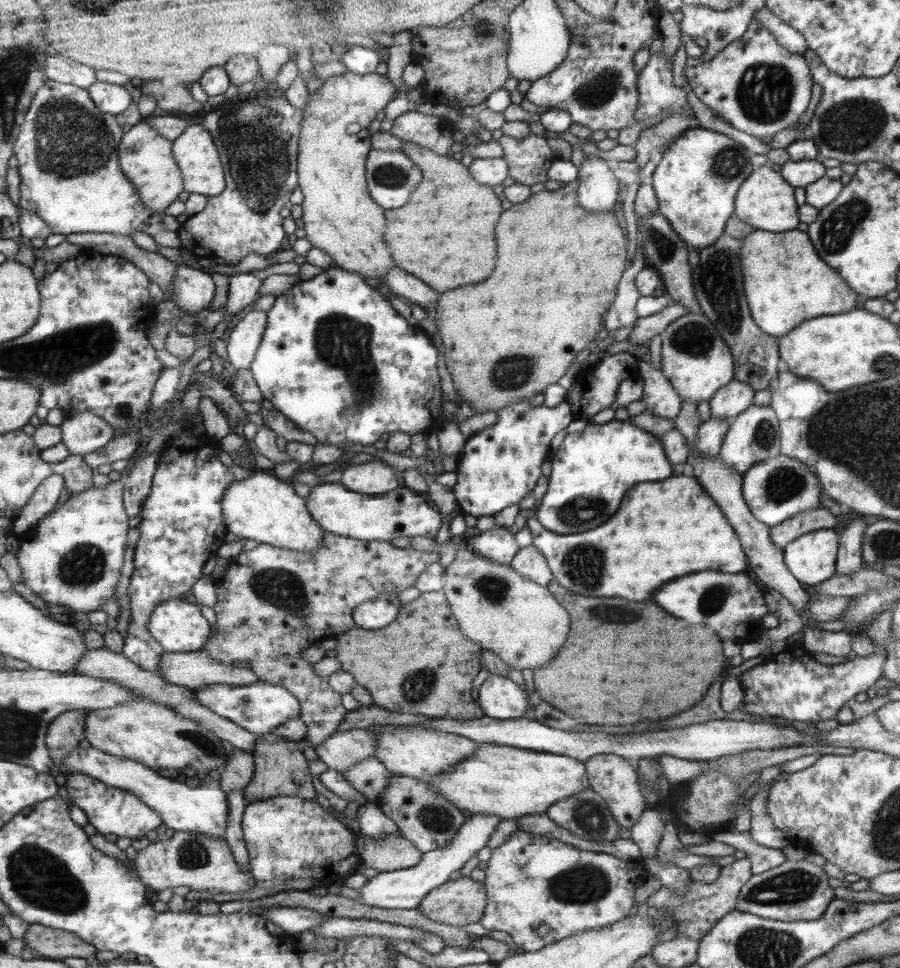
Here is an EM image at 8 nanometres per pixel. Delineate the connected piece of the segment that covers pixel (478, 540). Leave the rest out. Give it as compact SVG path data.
M499 526L472 536L470 546L477 555L501 565L509 565L520 552L514 534Z

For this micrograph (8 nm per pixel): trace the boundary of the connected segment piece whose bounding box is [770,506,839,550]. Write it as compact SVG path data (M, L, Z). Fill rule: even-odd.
M825 507L810 509L798 513L789 520L781 522L780 525L772 526L772 537L774 544L784 550L784 547L794 542L800 536L822 530L822 528L833 528L839 519Z

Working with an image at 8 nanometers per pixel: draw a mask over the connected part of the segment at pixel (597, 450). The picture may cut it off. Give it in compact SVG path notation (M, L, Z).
M614 418L603 424L590 420L581 432L568 433L558 451L552 456L547 477L547 490L535 517L546 530L556 531L558 534L588 532L612 518L610 514L614 514L614 510L620 508L620 502L626 496L626 490L630 490L634 484L670 478L672 476L670 466L672 464L670 464L670 460L664 452L664 446L660 444L657 435L642 430L630 420L621 421Z

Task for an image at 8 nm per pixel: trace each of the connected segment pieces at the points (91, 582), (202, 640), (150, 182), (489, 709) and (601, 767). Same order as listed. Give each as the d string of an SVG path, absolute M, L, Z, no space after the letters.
M109 481L102 488L90 487L81 493L72 493L61 506L46 515L30 531L17 537L20 549L16 554L22 569L24 585L38 595L45 603L59 604L77 612L91 613L102 611L107 601L115 600L120 571L124 564L124 550L127 548L128 513L123 503L122 481Z
M187 600L164 601L153 611L148 630L167 652L195 652L204 649L210 634L210 622L200 614L198 605Z
M143 118L136 125L126 127L121 139L118 154L120 155L121 170L128 180L141 194L141 198L154 212L166 212L166 208L178 200L184 192L184 174L177 166L173 155L173 140L166 139L160 132L153 130L149 118Z
M490 675L478 690L477 702L484 715L499 719L518 719L528 712L527 694L508 677Z
M604 753L596 754L585 760L585 766L590 778L590 789L605 799L622 829L634 826L638 822L640 814L647 809L634 763L622 758L621 755Z

